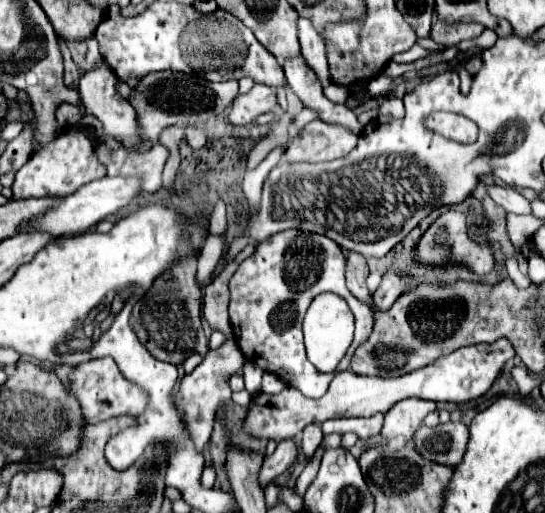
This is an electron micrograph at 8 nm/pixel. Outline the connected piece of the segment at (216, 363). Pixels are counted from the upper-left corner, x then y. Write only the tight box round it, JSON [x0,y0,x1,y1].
[175,341,245,449]

